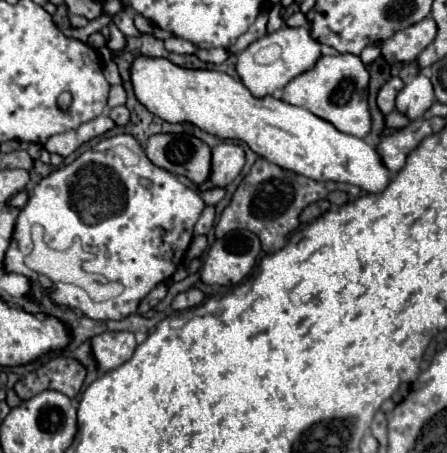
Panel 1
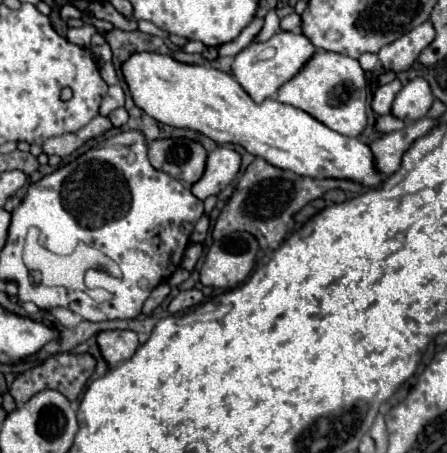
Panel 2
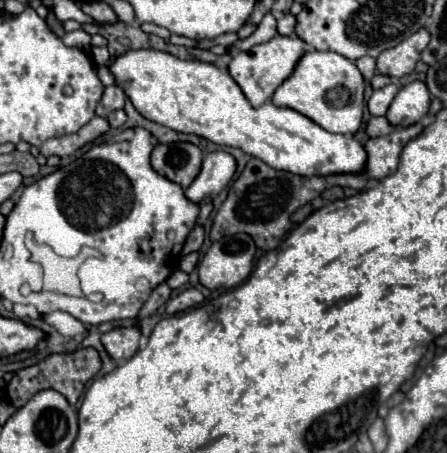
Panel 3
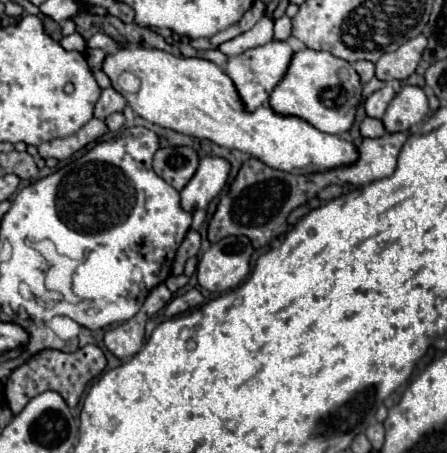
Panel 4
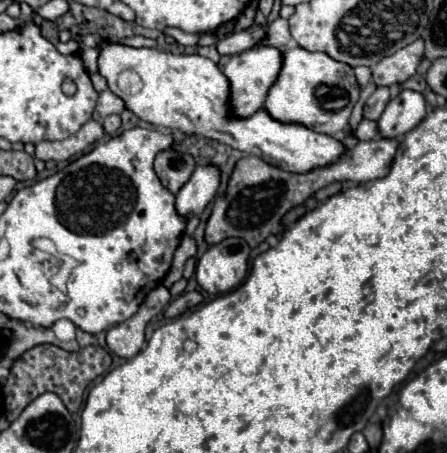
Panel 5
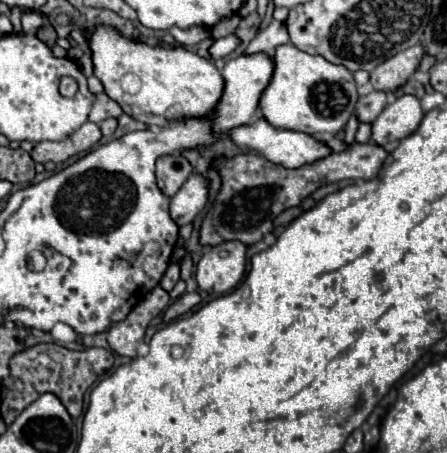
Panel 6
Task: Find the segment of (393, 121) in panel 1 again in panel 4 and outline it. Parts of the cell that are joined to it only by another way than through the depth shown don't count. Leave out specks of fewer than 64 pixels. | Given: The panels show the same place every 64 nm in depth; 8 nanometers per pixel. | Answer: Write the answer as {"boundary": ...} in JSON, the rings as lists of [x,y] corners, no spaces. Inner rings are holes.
{"boundary":[[[364,118],[362,124],[360,124],[360,136],[362,138],[378,138],[382,136],[386,130],[382,126],[380,120],[374,120],[374,118]]]}

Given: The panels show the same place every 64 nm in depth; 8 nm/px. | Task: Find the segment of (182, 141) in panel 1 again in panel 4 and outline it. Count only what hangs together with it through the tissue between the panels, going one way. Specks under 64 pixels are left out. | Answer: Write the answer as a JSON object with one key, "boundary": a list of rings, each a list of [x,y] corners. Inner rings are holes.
{"boundary":[[[162,146],[154,154],[154,172],[172,188],[182,190],[198,168],[198,156],[192,148]]]}

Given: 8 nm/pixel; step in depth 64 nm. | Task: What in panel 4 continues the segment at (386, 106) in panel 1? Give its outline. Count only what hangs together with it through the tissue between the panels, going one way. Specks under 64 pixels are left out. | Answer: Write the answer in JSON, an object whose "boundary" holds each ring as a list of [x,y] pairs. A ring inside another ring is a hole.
{"boundary":[[[384,84],[378,92],[374,92],[366,104],[364,104],[364,110],[366,110],[366,116],[370,118],[382,118],[388,102],[394,98],[394,90],[390,84]]]}

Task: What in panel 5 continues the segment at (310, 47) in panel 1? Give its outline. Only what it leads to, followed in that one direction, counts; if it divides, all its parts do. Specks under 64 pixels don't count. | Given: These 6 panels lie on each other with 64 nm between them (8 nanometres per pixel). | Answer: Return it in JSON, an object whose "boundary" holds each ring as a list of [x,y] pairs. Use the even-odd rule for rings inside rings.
{"boundary":[[[258,46],[252,50],[244,50],[228,60],[224,66],[224,76],[230,80],[230,98],[228,104],[232,108],[234,118],[250,118],[254,112],[262,108],[262,102],[266,98],[268,88],[276,80],[278,72],[282,66],[282,54],[278,48],[268,48],[268,46]]]}

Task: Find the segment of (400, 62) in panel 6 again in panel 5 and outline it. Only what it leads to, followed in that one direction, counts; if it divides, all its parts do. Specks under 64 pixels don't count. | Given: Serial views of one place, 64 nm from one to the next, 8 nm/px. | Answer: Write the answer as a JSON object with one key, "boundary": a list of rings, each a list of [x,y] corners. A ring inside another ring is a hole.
{"boundary":[[[416,40],[408,48],[402,48],[400,52],[380,60],[380,64],[372,68],[372,82],[376,86],[400,84],[416,74],[416,68],[422,58],[424,58],[424,42]]]}

